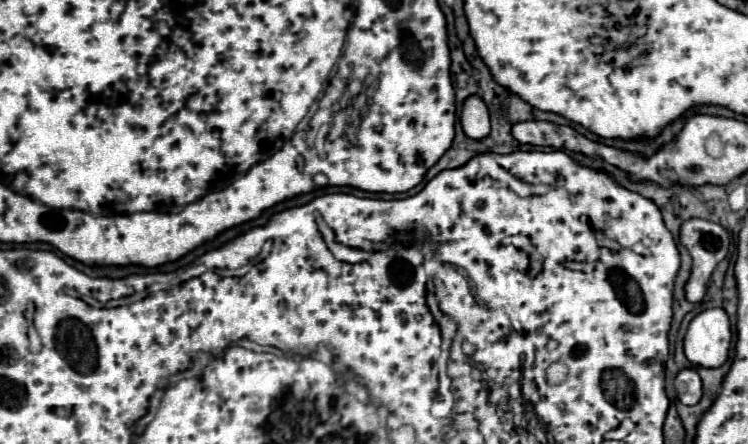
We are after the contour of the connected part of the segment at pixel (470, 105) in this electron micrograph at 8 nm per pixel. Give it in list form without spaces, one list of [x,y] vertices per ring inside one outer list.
[[[471,95],[465,105],[463,105],[463,113],[461,113],[461,125],[467,137],[481,141],[485,137],[489,137],[491,133],[491,125],[489,125],[489,111],[485,107],[485,103],[477,97]]]

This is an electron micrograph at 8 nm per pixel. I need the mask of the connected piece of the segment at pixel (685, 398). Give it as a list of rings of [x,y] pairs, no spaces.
[[[681,369],[679,375],[675,377],[675,391],[677,399],[683,405],[697,405],[703,397],[703,387],[701,387],[701,377],[693,369]]]

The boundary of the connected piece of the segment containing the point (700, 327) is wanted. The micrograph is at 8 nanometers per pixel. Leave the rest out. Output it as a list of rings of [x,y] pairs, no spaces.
[[[723,309],[701,311],[687,329],[685,355],[693,365],[717,369],[729,359],[731,325]]]

